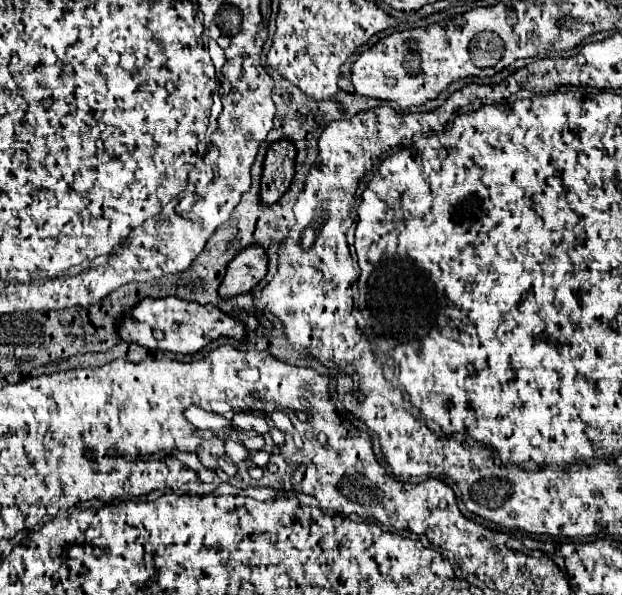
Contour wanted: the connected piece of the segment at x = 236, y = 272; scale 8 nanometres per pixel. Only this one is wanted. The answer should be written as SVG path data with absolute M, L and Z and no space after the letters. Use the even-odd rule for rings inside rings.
M252 244L250 248L238 252L234 260L228 264L226 276L220 286L222 298L232 298L236 294L250 292L268 270L268 254L262 246Z

